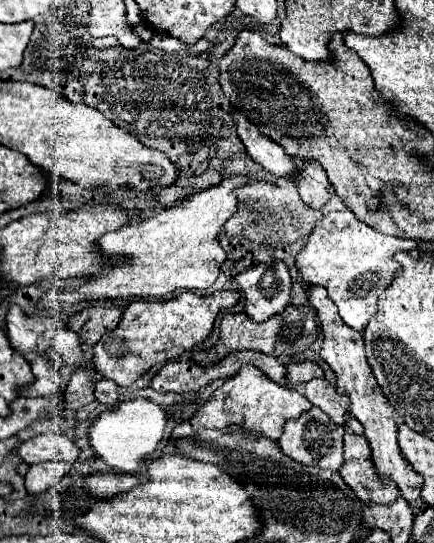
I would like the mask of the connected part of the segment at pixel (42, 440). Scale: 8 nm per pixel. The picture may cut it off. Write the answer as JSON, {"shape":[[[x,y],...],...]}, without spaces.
{"shape":[[[47,432],[47,434],[21,442],[17,448],[17,456],[27,464],[37,464],[37,462],[47,462],[47,460],[75,462],[79,456],[79,448],[73,444],[69,436]]]}

